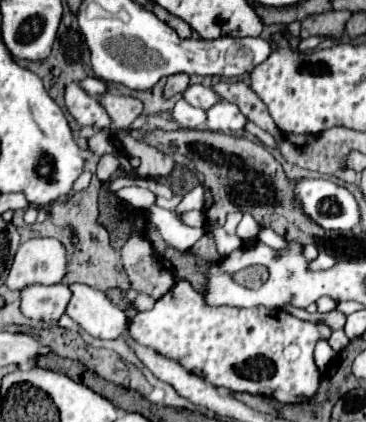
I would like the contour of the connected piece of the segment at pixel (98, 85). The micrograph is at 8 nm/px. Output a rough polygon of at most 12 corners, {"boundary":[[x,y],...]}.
{"boundary":[[96,78],[82,80],[82,88],[90,96],[102,96],[108,86]]}

